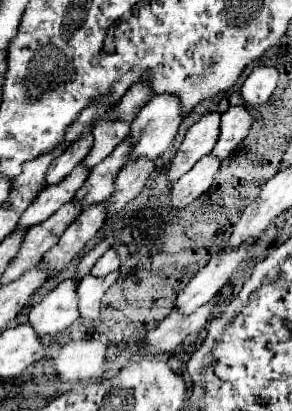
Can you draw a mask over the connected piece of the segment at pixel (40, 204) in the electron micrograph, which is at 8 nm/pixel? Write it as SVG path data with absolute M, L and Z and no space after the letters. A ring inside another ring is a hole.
M80 163L76 167L76 171L72 171L68 177L64 177L64 181L60 181L56 185L48 185L34 199L34 203L24 211L18 225L20 227L32 227L32 225L38 225L40 221L48 219L52 213L56 213L60 205L64 205L66 201L70 201L76 195L76 189L80 189L80 185L88 177L88 171L90 169L84 167L84 163Z

